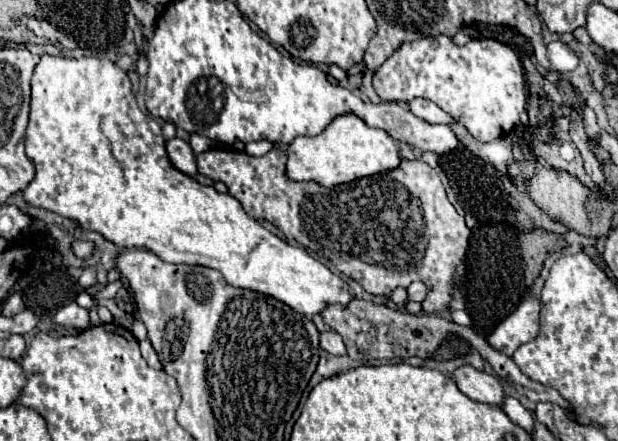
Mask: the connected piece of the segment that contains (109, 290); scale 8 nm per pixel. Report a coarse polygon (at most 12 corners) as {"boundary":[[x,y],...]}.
{"boundary":[[121,280],[108,283],[92,296],[94,300],[101,297],[112,299],[122,287]]}

